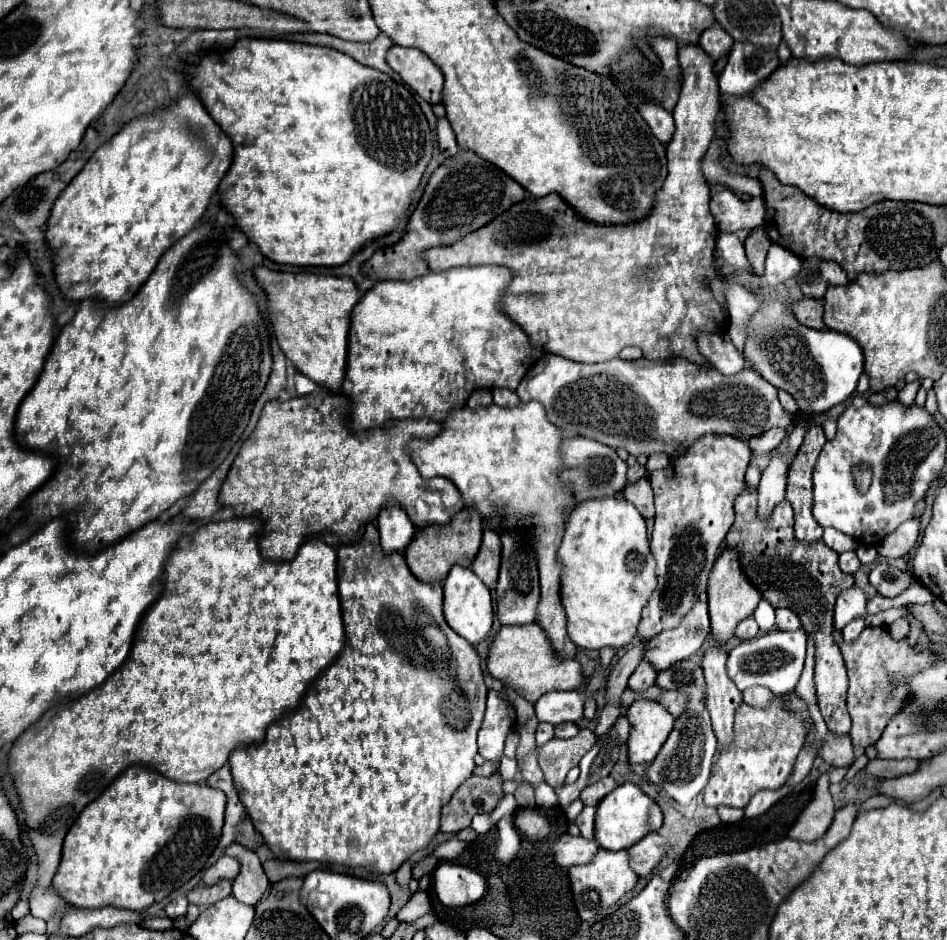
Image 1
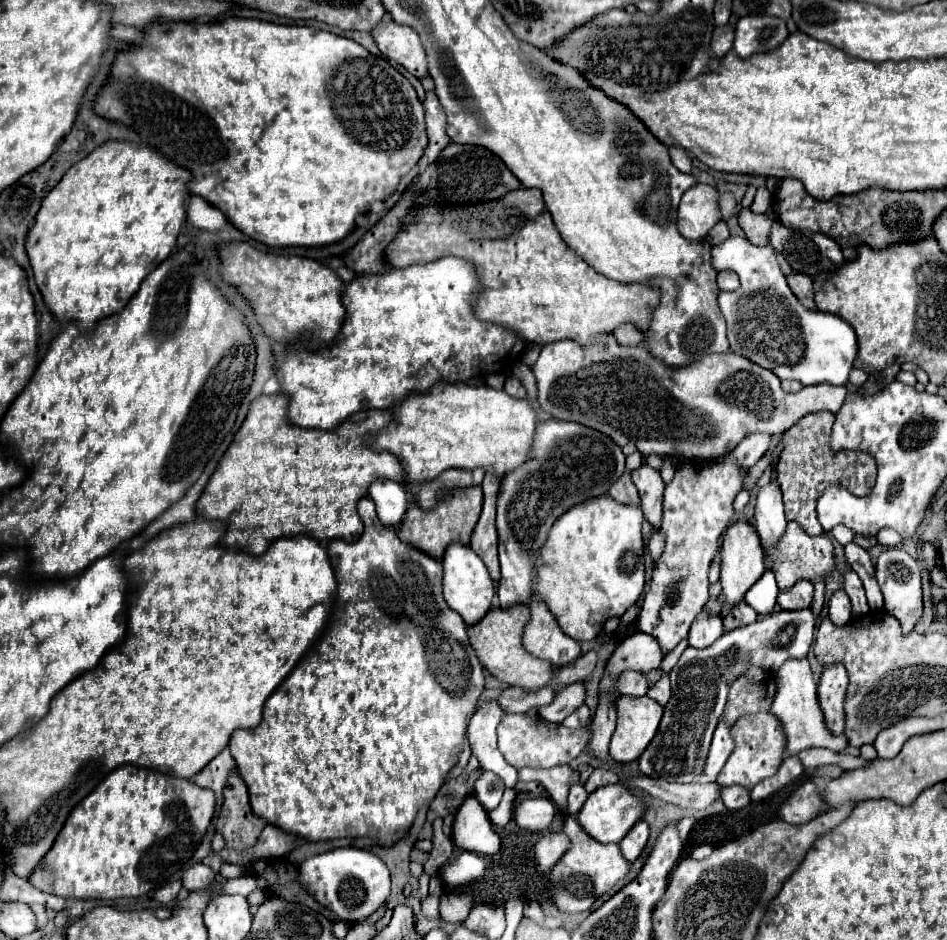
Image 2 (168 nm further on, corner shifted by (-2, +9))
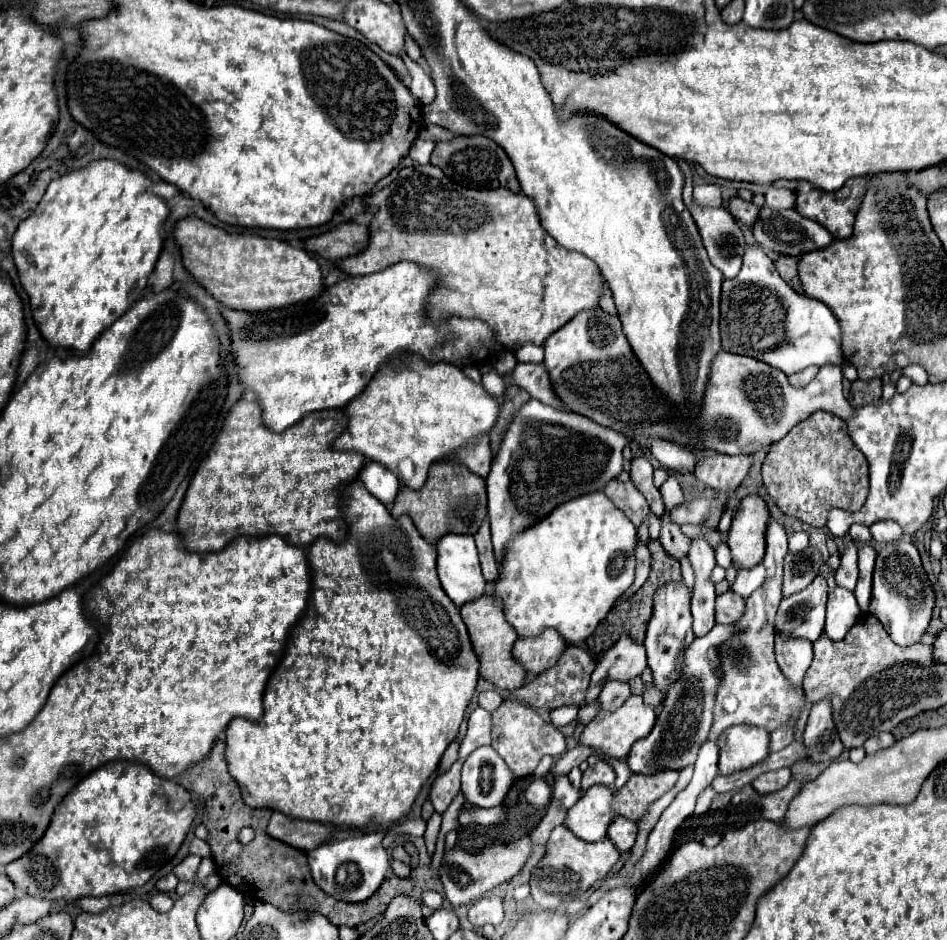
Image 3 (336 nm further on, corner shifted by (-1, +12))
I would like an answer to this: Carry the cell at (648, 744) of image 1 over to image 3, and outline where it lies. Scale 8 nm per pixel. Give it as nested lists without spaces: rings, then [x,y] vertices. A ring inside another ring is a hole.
[[[631,695],[619,709],[615,711],[599,711],[593,721],[585,727],[583,735],[581,735],[581,743],[595,747],[595,749],[603,749],[603,753],[617,757],[617,759],[625,759],[627,753],[631,751],[631,745],[643,737],[647,737],[647,733],[651,733],[655,725],[655,709],[651,705],[647,705],[643,701],[641,695]]]

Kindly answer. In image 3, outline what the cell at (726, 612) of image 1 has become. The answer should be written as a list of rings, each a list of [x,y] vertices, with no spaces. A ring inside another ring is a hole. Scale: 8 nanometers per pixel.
[[[749,495],[741,501],[727,537],[731,559],[737,569],[751,569],[765,555],[765,527],[769,521],[767,505],[761,497]]]

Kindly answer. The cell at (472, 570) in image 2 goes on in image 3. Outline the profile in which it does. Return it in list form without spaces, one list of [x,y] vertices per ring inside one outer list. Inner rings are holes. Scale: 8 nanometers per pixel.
[[[451,533],[449,537],[439,539],[439,543],[437,543],[437,573],[439,573],[439,581],[441,581],[443,591],[457,607],[471,603],[485,593],[487,581],[481,575],[477,549],[475,549],[475,541],[471,535],[453,535]]]

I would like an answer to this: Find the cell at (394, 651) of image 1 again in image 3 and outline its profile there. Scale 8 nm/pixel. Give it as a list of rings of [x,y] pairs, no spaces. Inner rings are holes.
[[[359,479],[341,487],[341,501],[345,505],[343,517],[349,523],[349,535],[343,543],[333,543],[333,541],[327,541],[325,537],[321,537],[319,541],[315,541],[309,547],[307,559],[309,559],[309,567],[313,573],[309,607],[307,607],[305,615],[291,629],[291,635],[287,639],[287,649],[283,653],[277,669],[273,671],[273,675],[267,681],[267,689],[263,695],[263,707],[265,707],[263,717],[259,721],[247,721],[247,719],[231,721],[225,731],[225,735],[227,735],[225,753],[227,753],[227,761],[229,761],[229,773],[239,783],[243,801],[249,807],[261,807],[261,809],[265,807],[265,809],[281,811],[293,819],[305,819],[305,821],[315,821],[321,825],[335,825],[335,827],[365,827],[371,823],[387,825],[387,823],[395,823],[395,821],[403,819],[409,813],[423,783],[437,769],[439,759],[445,753],[445,749],[455,741],[459,725],[465,715],[465,709],[475,693],[477,681],[479,681],[479,659],[473,651],[473,645],[469,641],[465,623],[461,621],[459,609],[453,605],[453,601],[447,597],[447,593],[441,589],[441,583],[437,579],[437,567],[435,567],[437,549],[435,549],[435,545],[427,543],[419,535],[419,531],[415,529],[413,521],[407,515],[393,519],[389,515],[387,507],[383,507],[379,499],[375,499],[371,493],[367,493],[365,485]],[[433,635],[437,635],[437,639],[441,639],[439,647],[435,647],[435,643],[431,641]]]

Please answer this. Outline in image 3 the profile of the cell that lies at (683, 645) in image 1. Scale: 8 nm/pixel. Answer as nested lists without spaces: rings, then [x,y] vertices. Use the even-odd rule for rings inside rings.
[[[619,637],[619,641],[597,663],[597,667],[591,675],[591,683],[589,683],[585,701],[587,703],[595,701],[603,683],[609,677],[619,679],[619,681],[629,681],[629,679],[641,675],[645,667],[647,667],[647,657],[645,657],[643,645],[631,641],[631,637]]]

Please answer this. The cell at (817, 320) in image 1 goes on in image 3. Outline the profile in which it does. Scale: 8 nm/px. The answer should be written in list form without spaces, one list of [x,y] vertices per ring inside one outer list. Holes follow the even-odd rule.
[[[779,257],[775,261],[775,267],[779,271],[779,275],[797,291],[797,293],[803,293],[803,287],[801,287],[801,281],[799,281],[799,261],[795,257]]]

